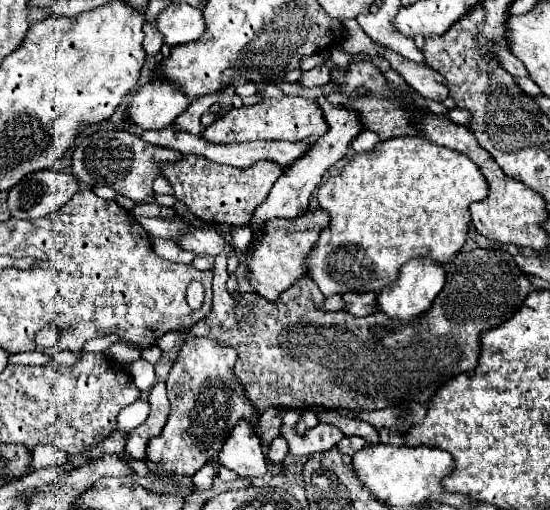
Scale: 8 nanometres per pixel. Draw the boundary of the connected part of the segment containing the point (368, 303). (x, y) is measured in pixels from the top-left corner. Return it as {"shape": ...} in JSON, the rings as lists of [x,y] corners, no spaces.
{"shape":[[[346,293],[344,297],[344,311],[352,313],[354,317],[366,317],[374,311],[374,299],[376,295],[366,293]]]}

